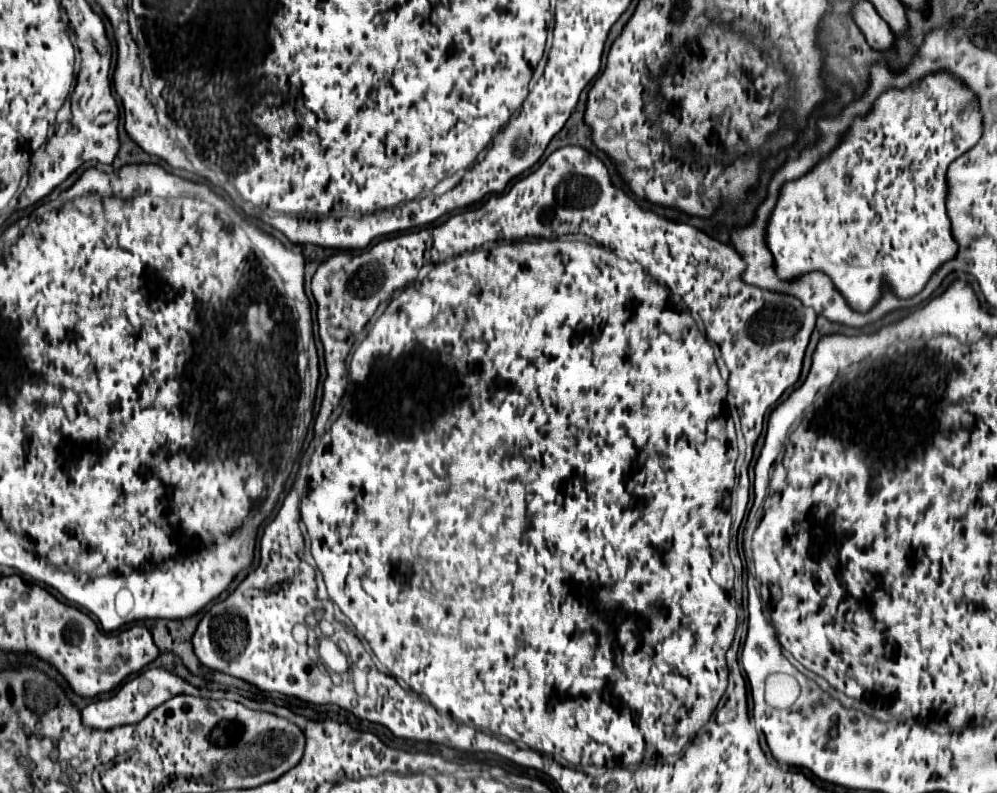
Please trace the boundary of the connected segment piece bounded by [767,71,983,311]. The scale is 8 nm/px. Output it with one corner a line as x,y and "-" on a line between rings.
941,71
941,73
933,73
933,75
927,75
923,81
911,85
909,89
905,91
899,91
899,89
889,89
885,91
877,103
875,103
875,109
867,115
867,117
859,117
855,119
853,127
849,129
845,141
823,161
817,163
815,169
811,169
807,175
803,175
801,179
797,181
789,181
783,185
781,189
781,195
779,195
779,205
775,207
771,219
769,219
769,227
767,227
767,245
775,257
775,267
777,267
777,277
779,279
793,279
793,277
801,277
803,273
809,273
809,271
817,271
821,269
825,275
831,277
831,281
835,283
835,287
841,291
841,295
847,299
847,303
855,309
855,311
869,311
881,297
881,285
883,281
887,281
893,289
895,295
907,299
907,297
913,297
917,295
925,283
929,281
929,277
933,275
933,271
937,271
939,265
943,265
945,261
953,259
957,255
957,243
951,235
951,221
947,217
946,210
946,197
947,197
947,183
945,183
945,173
947,173
947,167
957,159
961,157
965,151
969,151
981,137
981,111
977,107
977,99
975,95
971,95
971,91
967,87
963,87
963,83
959,83
957,79
953,79
953,75

